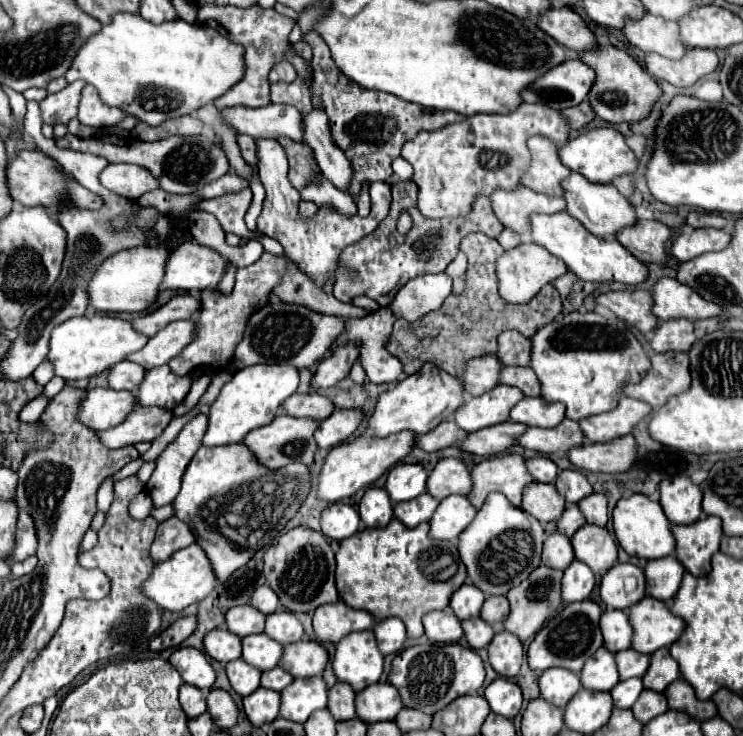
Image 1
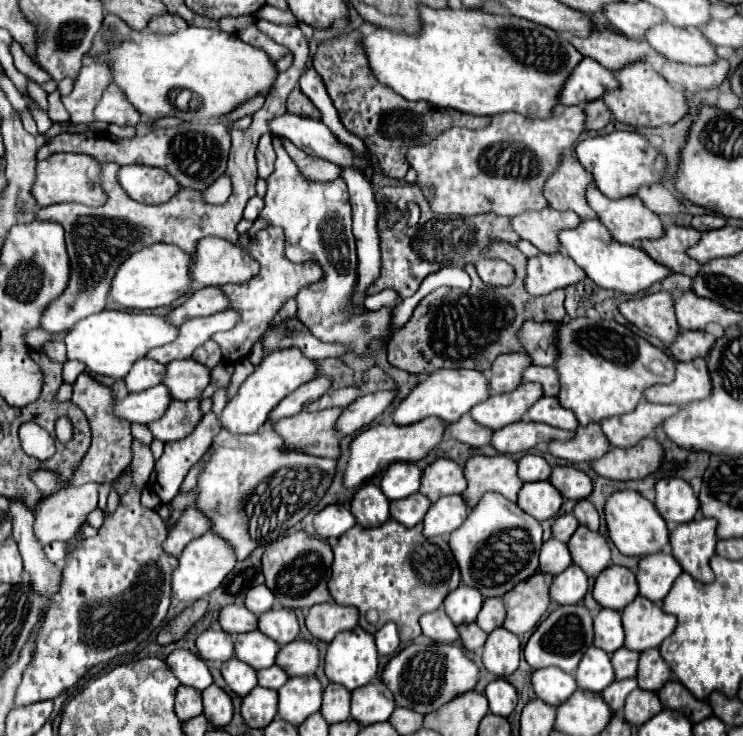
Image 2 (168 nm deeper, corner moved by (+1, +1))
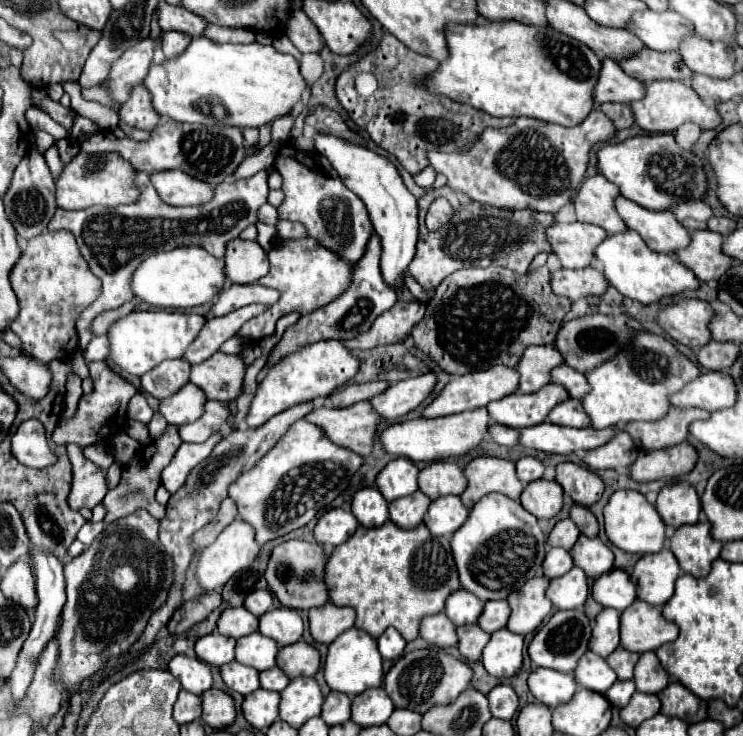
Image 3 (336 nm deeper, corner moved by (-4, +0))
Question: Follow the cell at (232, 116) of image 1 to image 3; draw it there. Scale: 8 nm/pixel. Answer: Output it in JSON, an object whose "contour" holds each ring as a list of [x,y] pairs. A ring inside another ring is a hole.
{"contour":[[[315,133],[313,143],[315,143],[315,151],[329,159],[333,169],[339,173],[341,181],[355,195],[359,195],[363,199],[363,203],[367,205],[369,219],[373,223],[375,233],[381,237],[381,245],[383,245],[383,255],[381,255],[383,277],[391,287],[401,285],[401,279],[397,279],[397,275],[401,275],[401,271],[411,263],[411,259],[415,255],[417,199],[407,191],[395,165],[387,157],[383,157],[363,145],[335,137],[335,135]]]}

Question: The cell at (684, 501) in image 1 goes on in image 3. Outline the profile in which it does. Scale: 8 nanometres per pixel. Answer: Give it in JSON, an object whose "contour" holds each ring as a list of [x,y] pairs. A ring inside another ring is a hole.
{"contour":[[[687,481],[669,483],[659,491],[655,503],[661,519],[671,527],[681,527],[685,523],[697,523],[701,513],[701,499],[693,485]]]}

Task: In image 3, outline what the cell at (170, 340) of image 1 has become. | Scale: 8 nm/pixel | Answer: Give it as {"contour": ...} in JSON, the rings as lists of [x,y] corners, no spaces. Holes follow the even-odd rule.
{"contour":[[[247,305],[247,307],[241,307],[237,311],[231,311],[223,317],[213,317],[213,319],[207,319],[203,329],[199,331],[197,339],[189,345],[189,349],[183,353],[181,359],[185,359],[187,363],[201,363],[205,359],[209,359],[215,351],[219,351],[219,347],[229,339],[233,337],[241,325],[249,319],[253,319],[255,315],[259,315],[261,311],[265,309],[265,305]]]}

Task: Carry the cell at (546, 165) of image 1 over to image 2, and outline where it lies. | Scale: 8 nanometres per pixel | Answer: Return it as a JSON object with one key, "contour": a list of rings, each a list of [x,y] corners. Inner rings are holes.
{"contour":[[[566,154],[544,186],[548,204],[556,210],[574,210],[580,218],[596,218],[594,210],[586,202],[586,188],[594,182],[592,174],[580,166],[580,162]]]}

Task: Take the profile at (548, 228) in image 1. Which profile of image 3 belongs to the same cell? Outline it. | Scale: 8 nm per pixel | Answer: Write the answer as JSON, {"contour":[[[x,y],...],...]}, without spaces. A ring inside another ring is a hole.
{"contour":[[[635,231],[607,235],[595,247],[593,255],[595,255],[595,261],[601,267],[605,279],[609,281],[609,285],[613,285],[623,297],[629,297],[629,299],[645,303],[645,305],[655,303],[661,297],[677,295],[685,289],[693,291],[699,287],[699,281],[693,275],[693,271],[689,271],[687,267],[681,267],[681,263],[677,263],[677,259],[673,259],[673,255],[669,255],[669,253],[651,251]]]}

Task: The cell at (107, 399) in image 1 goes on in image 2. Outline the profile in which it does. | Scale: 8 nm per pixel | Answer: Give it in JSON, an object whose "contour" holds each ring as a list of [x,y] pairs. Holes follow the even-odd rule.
{"contour":[[[158,384],[150,390],[138,392],[138,394],[132,392],[124,400],[116,400],[114,414],[128,422],[148,424],[148,422],[154,422],[156,418],[160,418],[160,414],[164,414],[164,410],[170,406],[170,402],[172,402],[172,396],[168,394],[168,388],[164,384]]]}

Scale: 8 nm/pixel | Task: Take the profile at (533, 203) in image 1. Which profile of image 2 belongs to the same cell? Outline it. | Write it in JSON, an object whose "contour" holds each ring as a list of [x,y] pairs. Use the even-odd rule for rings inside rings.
{"contour":[[[550,206],[540,212],[528,210],[512,218],[512,226],[520,234],[520,238],[532,242],[544,254],[562,252],[558,240],[560,230],[570,230],[576,228],[578,224],[580,218],[574,212],[558,212]]]}

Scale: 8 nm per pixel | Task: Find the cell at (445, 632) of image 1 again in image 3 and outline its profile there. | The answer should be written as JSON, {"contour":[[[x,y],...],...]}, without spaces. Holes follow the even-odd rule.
{"contour":[[[437,613],[437,615],[429,615],[421,621],[421,629],[419,635],[433,647],[455,647],[457,645],[457,633],[455,633],[455,625],[451,623],[451,619],[445,613]]]}

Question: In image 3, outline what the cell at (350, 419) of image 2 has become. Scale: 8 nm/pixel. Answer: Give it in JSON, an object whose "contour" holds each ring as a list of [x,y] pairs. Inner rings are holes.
{"contour":[[[425,373],[415,379],[403,379],[389,385],[383,393],[371,399],[373,411],[383,419],[397,419],[423,403],[435,385],[435,373]]]}

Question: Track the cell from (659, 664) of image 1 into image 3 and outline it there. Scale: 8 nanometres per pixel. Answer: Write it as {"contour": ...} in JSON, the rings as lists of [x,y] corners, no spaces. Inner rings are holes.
{"contour":[[[653,651],[643,653],[639,663],[635,665],[635,685],[641,693],[659,693],[669,685],[669,675],[661,667],[657,655]]]}

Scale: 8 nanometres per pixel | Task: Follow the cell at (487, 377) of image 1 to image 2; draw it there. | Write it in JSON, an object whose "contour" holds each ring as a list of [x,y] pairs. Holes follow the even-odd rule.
{"contour":[[[524,352],[502,354],[500,358],[496,358],[496,362],[492,364],[492,370],[488,372],[492,394],[516,390],[522,384],[524,366],[530,366],[530,364],[532,360]]]}

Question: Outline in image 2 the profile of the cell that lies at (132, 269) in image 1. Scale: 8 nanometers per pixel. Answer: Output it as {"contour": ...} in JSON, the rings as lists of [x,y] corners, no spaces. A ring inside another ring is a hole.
{"contour":[[[154,244],[132,254],[116,272],[110,288],[110,298],[128,310],[152,310],[168,306],[192,290],[192,256],[174,244]]]}

